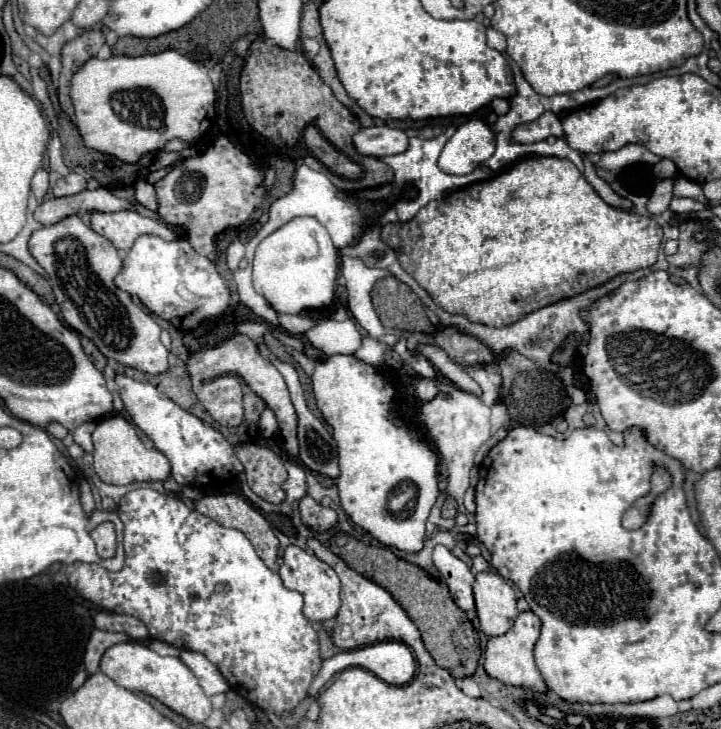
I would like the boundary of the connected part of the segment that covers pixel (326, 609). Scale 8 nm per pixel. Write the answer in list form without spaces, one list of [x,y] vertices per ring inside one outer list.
[[[288,546],[280,564],[280,576],[288,590],[296,590],[304,596],[304,616],[310,622],[324,622],[332,620],[338,614],[340,608],[340,580],[336,572],[322,560],[318,560],[314,554],[298,548]]]

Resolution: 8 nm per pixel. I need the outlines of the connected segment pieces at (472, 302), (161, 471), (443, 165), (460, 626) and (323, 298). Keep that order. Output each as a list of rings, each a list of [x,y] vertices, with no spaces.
[[[534,155],[518,161],[506,172],[501,172],[484,181],[474,182],[466,188],[460,188],[454,194],[446,196],[444,200],[426,204],[410,222],[396,222],[396,224],[382,226],[382,240],[398,254],[402,268],[432,296],[436,306],[444,308],[446,312],[456,312],[456,314],[468,316],[468,320],[478,322],[478,324],[502,328],[502,326],[514,324],[516,320],[520,320],[528,312],[556,304],[556,302],[564,300],[564,296],[572,298],[574,292],[580,294],[580,292],[586,292],[590,288],[596,288],[596,286],[608,282],[610,278],[622,274],[622,272],[634,272],[638,268],[652,266],[656,262],[656,254],[658,254],[658,248],[662,242],[662,228],[650,216],[622,212],[622,210],[616,210],[610,204],[606,204],[570,160],[562,160],[562,158],[554,158],[554,156]]]
[[[112,416],[96,424],[92,432],[94,440],[94,470],[100,480],[108,484],[130,484],[130,482],[152,482],[152,480],[166,480],[170,478],[170,462],[168,458],[156,450],[146,448],[136,434],[136,428],[124,420],[122,416]]]
[[[472,118],[446,142],[438,158],[438,168],[446,174],[470,174],[492,156],[494,144],[492,128],[484,120]]]
[[[338,532],[330,538],[328,548],[340,556],[354,572],[360,572],[364,578],[372,580],[374,584],[382,586],[392,594],[392,598],[404,608],[408,618],[418,626],[424,646],[430,656],[436,660],[438,666],[448,670],[454,678],[466,678],[476,672],[478,658],[480,658],[480,640],[466,618],[466,614],[454,604],[448,586],[442,580],[434,580],[428,576],[420,566],[400,560],[390,548],[386,546],[366,546],[358,542],[354,536]]]
[[[308,216],[292,218],[286,226],[264,238],[254,256],[254,288],[272,304],[278,314],[298,314],[302,310],[328,308],[334,300],[338,278],[338,250],[326,228]]]

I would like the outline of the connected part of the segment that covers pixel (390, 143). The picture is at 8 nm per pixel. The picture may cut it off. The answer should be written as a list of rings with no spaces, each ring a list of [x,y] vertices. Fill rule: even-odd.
[[[370,126],[354,134],[354,146],[364,156],[390,156],[400,154],[408,148],[408,136],[404,130],[388,126]]]

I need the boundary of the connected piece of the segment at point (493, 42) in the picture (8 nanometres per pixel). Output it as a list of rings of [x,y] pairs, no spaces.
[[[488,28],[486,36],[488,36],[488,46],[490,46],[490,48],[496,48],[496,50],[500,50],[500,52],[506,50],[506,36],[504,36],[504,34],[500,34],[500,32],[494,30],[494,28]]]

